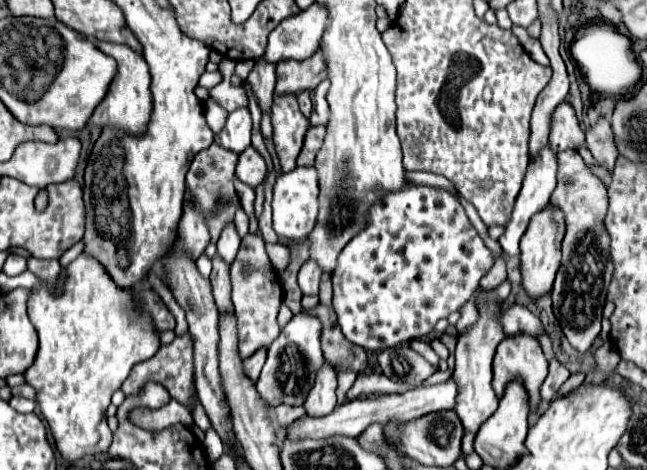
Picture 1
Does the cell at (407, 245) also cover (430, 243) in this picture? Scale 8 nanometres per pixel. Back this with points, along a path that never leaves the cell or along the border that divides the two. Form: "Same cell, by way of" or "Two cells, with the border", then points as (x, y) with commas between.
Same cell, by way of (419, 247)

